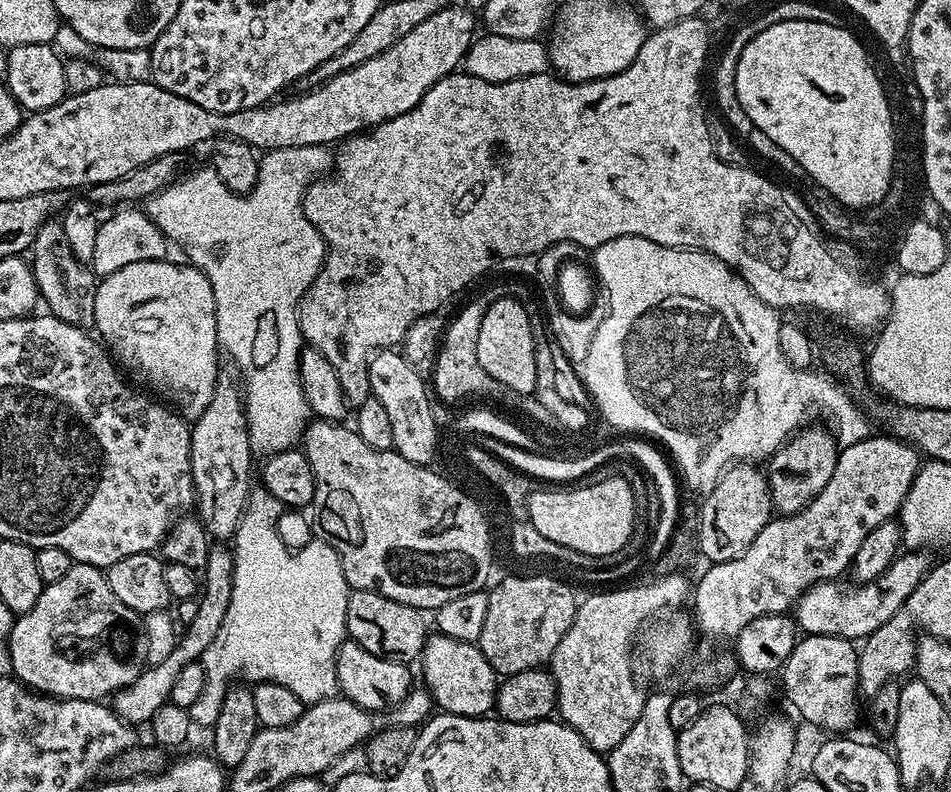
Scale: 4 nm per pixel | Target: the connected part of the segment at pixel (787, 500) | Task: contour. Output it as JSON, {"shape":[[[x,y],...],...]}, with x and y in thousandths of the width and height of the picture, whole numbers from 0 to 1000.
{"shape":[[[852,535],[842,539],[839,545],[834,545],[805,586],[812,639],[820,652],[839,649],[845,640],[851,639],[868,617],[877,596],[881,557],[876,542],[871,538],[865,540],[862,535]]]}

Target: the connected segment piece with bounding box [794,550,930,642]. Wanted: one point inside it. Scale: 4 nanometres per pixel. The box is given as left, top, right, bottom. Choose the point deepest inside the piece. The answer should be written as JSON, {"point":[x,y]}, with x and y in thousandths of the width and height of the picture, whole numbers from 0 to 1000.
{"point":[873,768]}

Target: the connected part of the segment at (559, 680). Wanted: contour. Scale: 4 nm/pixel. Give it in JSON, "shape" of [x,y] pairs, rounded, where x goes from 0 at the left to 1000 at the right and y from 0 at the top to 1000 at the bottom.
{"shape":[[[712,725],[709,727],[696,727],[689,735],[691,737],[673,737],[670,742],[648,742],[645,747],[627,747],[624,753],[618,753],[609,759],[606,764],[606,779],[599,790],[599,795],[595,795],[595,801],[591,801],[591,811],[587,811],[587,821],[583,821],[578,835],[578,847],[583,861],[585,862],[585,891],[587,895],[587,904],[594,914],[598,914],[608,927],[612,927],[612,932],[621,942],[627,949],[638,952],[642,949],[646,942],[650,942],[650,937],[654,937],[654,932],[658,932],[658,927],[662,927],[662,917],[667,917],[667,912],[671,912],[671,902],[675,902],[675,891],[677,890],[677,881],[679,878],[678,870],[673,870],[673,864],[669,860],[669,854],[665,850],[665,802],[676,794],[682,787],[689,773],[694,773],[697,768],[702,768],[706,763],[715,763],[719,756],[721,759],[726,753],[726,735],[723,740],[725,729],[719,725]]]}

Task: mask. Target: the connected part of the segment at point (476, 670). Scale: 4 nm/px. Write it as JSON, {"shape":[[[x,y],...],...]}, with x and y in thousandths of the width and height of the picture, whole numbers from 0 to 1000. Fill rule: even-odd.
{"shape":[[[462,801],[451,802],[442,826],[440,842],[446,847],[445,867],[454,879],[454,888],[463,899],[509,907],[521,895],[524,851],[515,836],[511,836],[507,821],[501,813],[482,811],[482,806]]]}

